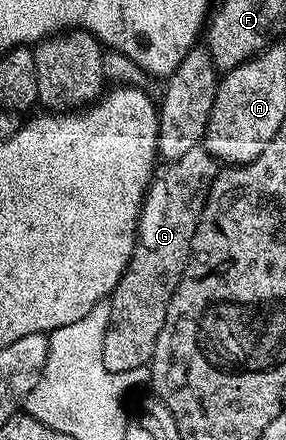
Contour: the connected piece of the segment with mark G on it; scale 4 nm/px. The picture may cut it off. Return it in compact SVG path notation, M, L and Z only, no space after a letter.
M201 145L192 148L192 152L184 152L180 160L163 161L155 169L150 187L146 189L146 199L142 201L142 215L138 217L138 241L134 244L134 255L108 299L110 323L102 345L104 368L119 374L132 372L149 363L156 348L156 336L160 336L160 328L164 328L164 316L168 316L168 304L176 292L186 262L190 259L196 224L200 220L210 185L214 183L219 169L219 163Z

